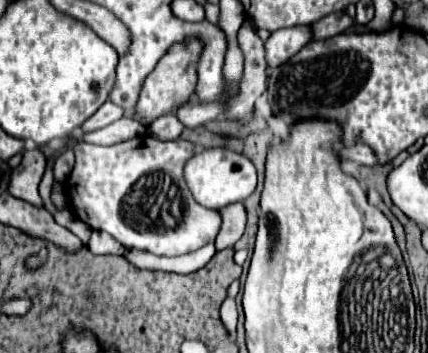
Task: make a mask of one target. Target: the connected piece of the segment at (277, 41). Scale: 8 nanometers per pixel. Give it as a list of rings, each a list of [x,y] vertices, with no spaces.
[[[296,26],[296,28],[280,28],[272,32],[266,40],[266,62],[276,68],[290,60],[296,52],[300,52],[312,40],[312,26]]]

